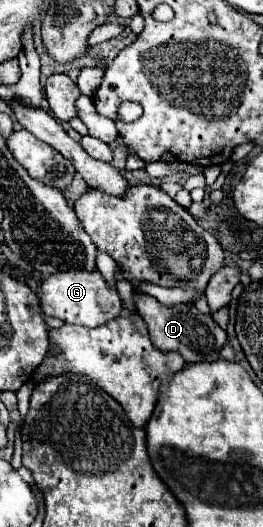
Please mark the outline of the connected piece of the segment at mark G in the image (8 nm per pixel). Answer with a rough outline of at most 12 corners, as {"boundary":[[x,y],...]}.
{"boundary":[[98,270],[50,274],[48,316],[86,328],[116,318],[122,300]]}

